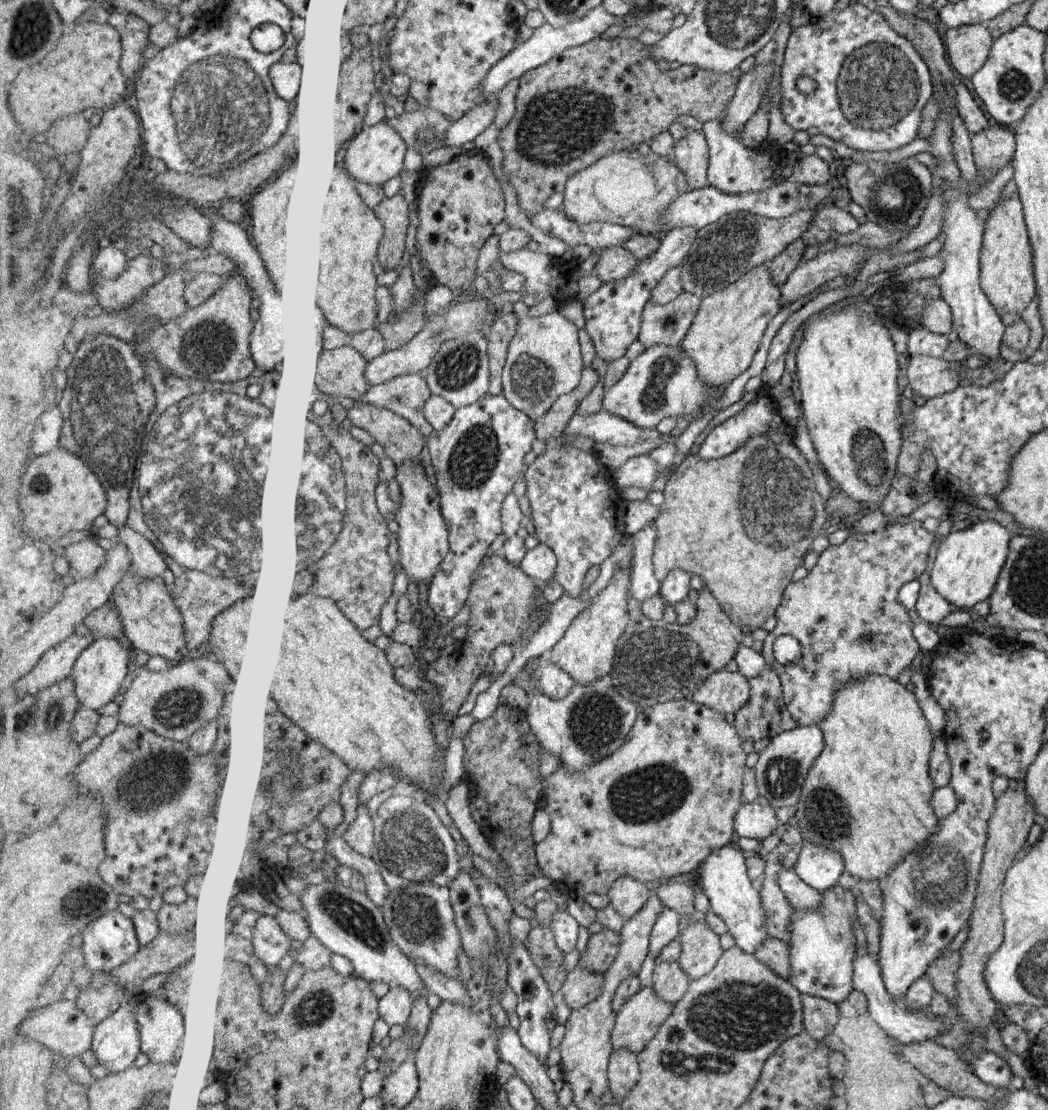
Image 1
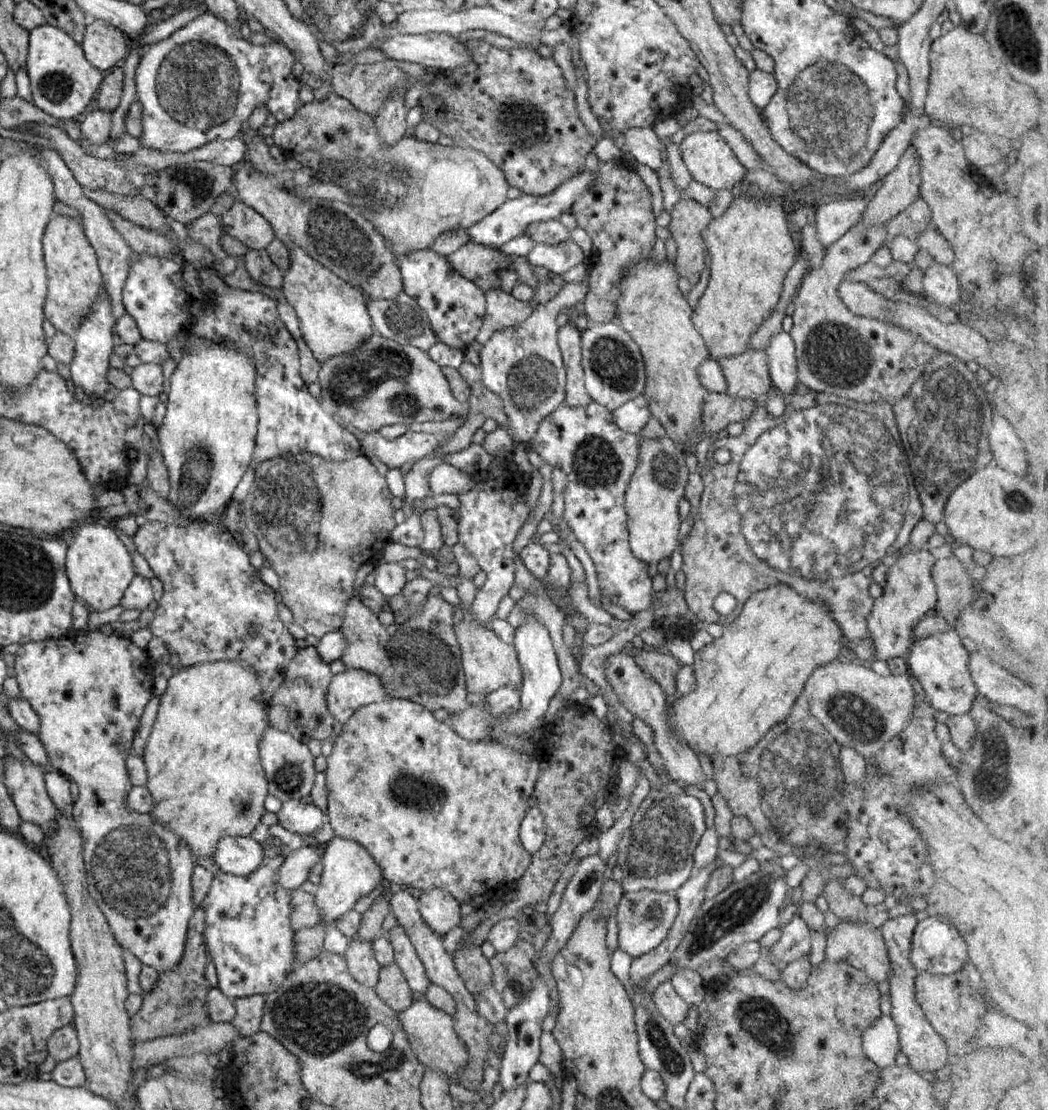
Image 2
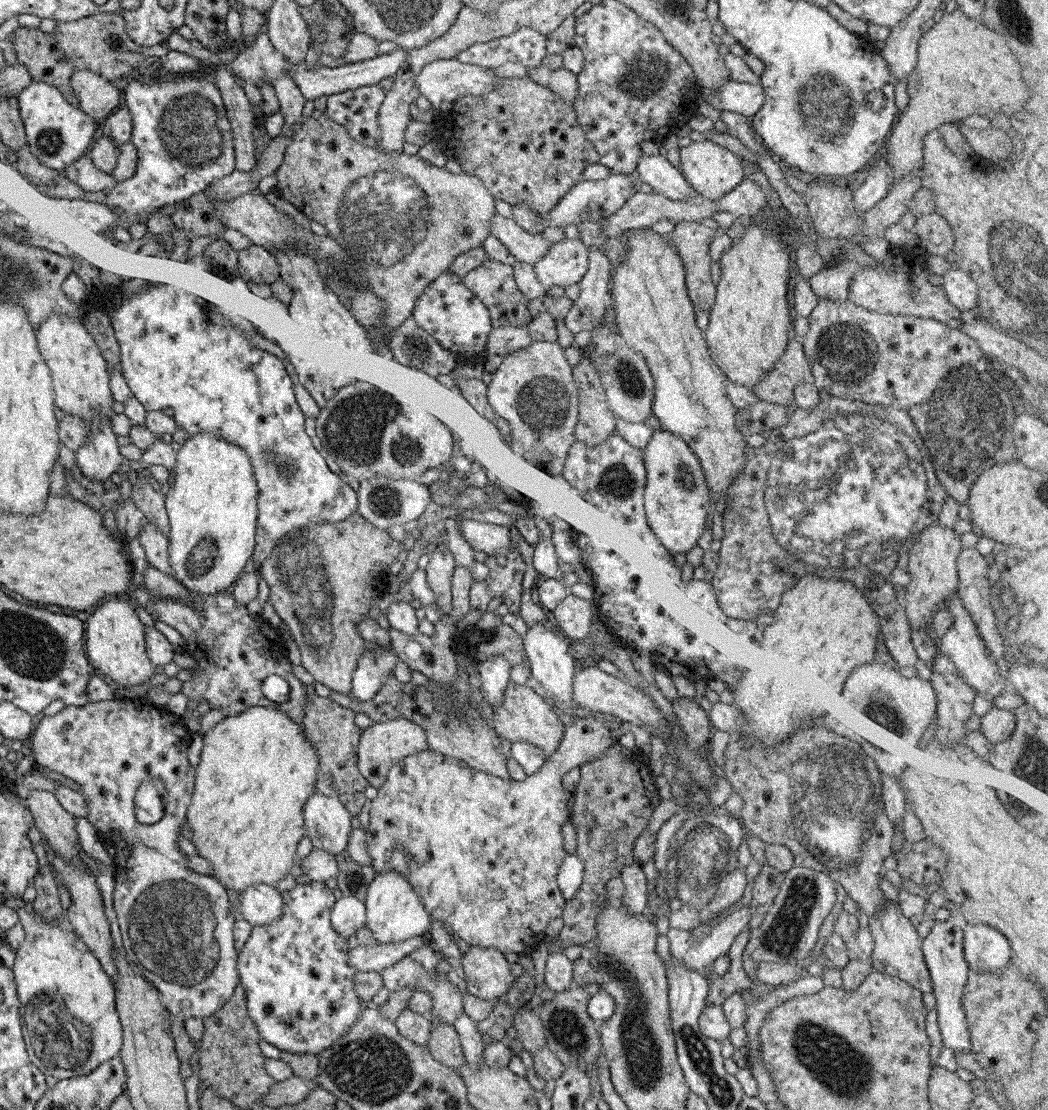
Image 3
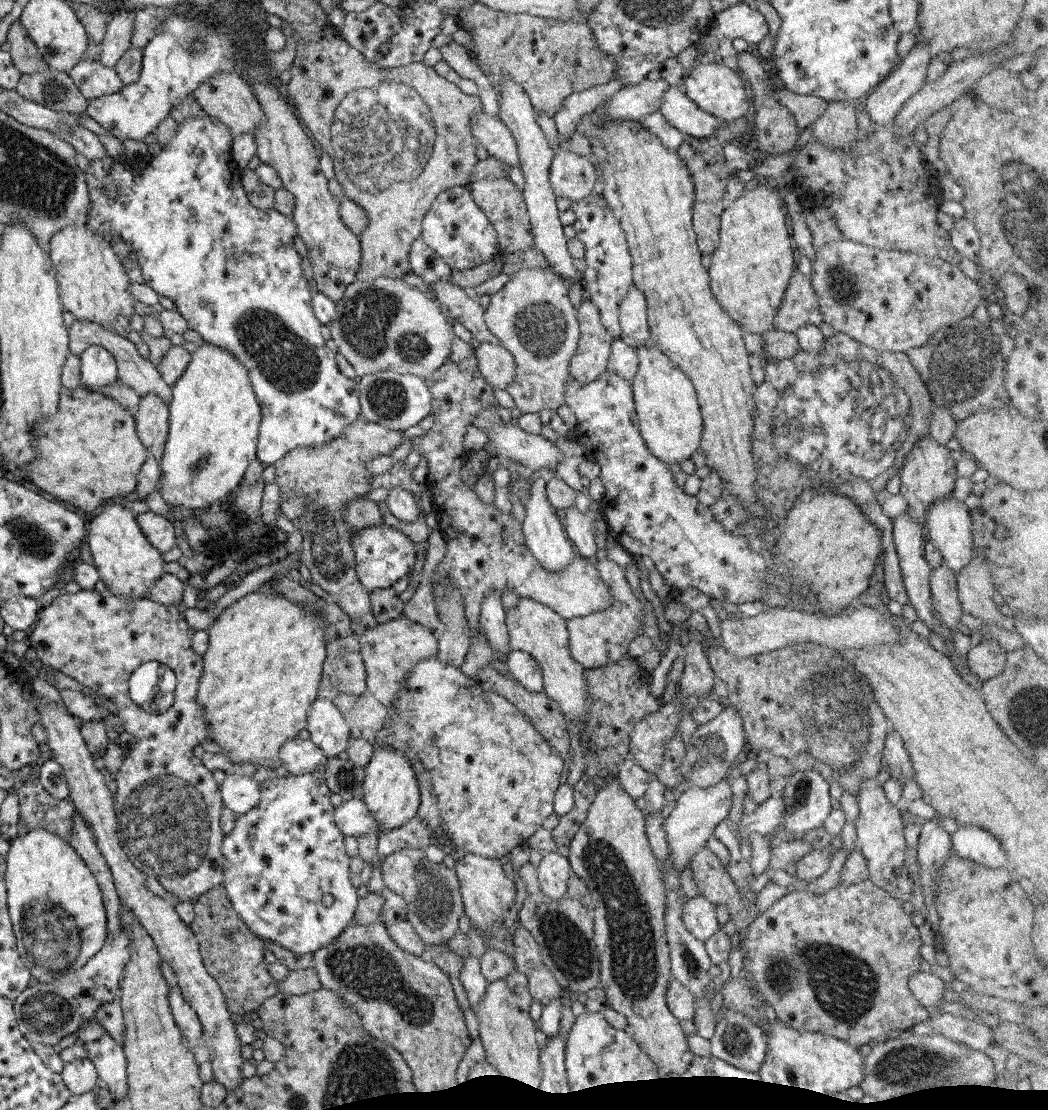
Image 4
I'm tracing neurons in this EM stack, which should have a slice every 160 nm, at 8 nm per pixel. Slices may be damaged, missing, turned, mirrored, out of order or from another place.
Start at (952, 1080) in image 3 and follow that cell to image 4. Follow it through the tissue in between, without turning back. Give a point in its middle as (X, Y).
(928, 989)

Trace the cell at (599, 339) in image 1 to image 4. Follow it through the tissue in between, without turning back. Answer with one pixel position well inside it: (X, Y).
(461, 233)

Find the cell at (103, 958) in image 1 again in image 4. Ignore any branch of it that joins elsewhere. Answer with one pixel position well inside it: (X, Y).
(974, 843)

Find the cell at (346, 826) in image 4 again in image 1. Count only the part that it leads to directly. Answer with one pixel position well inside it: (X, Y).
(799, 894)

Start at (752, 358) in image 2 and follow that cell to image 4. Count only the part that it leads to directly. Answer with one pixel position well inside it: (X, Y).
(802, 307)

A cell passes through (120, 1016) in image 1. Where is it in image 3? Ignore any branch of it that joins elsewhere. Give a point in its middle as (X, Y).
(944, 949)

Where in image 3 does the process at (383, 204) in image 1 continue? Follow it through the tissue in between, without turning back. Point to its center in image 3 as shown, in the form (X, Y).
(692, 238)

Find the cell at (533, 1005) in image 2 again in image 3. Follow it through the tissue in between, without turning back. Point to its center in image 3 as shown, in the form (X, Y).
(573, 1090)

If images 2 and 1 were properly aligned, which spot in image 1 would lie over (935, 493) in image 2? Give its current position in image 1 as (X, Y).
(113, 485)

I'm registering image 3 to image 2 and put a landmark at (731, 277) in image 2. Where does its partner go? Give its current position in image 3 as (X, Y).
(740, 284)

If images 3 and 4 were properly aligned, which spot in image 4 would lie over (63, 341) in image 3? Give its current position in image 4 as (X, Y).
(74, 230)

